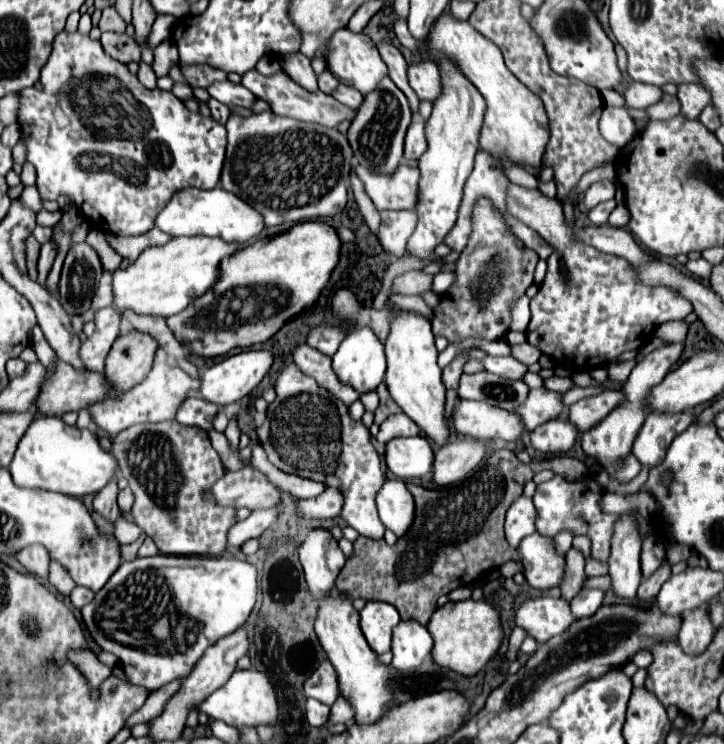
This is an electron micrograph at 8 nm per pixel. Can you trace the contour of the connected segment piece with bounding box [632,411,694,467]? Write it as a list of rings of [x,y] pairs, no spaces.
[[[652,411],[650,415],[646,415],[646,421],[636,435],[632,455],[640,461],[640,465],[660,465],[664,461],[666,449],[670,447],[670,441],[680,435],[692,421],[694,415],[690,411],[676,415],[662,415]]]

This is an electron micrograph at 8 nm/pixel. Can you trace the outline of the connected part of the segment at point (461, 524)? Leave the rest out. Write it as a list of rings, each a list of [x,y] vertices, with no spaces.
[[[494,449],[474,475],[462,483],[440,491],[408,485],[416,501],[416,517],[410,531],[398,539],[394,547],[388,547],[384,539],[358,537],[352,557],[346,559],[336,579],[336,589],[346,591],[352,599],[386,601],[398,609],[402,619],[412,617],[426,625],[432,611],[436,611],[440,595],[474,583],[486,569],[490,571],[510,559],[520,559],[518,551],[512,549],[502,535],[502,527],[508,507],[522,495],[524,483],[532,481],[532,469],[536,469],[536,473],[550,469],[568,481],[588,477],[588,467],[584,469],[584,463],[574,457],[562,455],[524,465],[512,451]]]

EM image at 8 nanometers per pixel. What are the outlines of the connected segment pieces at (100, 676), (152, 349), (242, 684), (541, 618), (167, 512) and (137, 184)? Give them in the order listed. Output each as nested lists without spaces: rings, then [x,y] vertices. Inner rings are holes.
[[[70,649],[68,659],[86,677],[86,681],[88,681],[91,688],[91,696],[93,699],[97,699],[99,697],[98,687],[110,676],[112,671],[106,665],[102,665],[98,661],[98,657],[88,649]]]
[[[140,331],[118,337],[108,353],[104,377],[112,387],[110,397],[118,397],[136,387],[152,369],[158,343]]]
[[[236,669],[232,673],[232,677],[228,679],[226,685],[222,685],[220,689],[216,689],[200,707],[202,713],[206,713],[212,719],[220,719],[232,727],[258,727],[258,725],[268,725],[274,727],[278,721],[278,697],[274,691],[272,681],[256,671],[256,669],[246,669],[240,671]]]
[[[554,597],[528,599],[516,613],[516,625],[524,627],[538,643],[548,641],[556,633],[564,633],[572,621],[576,619],[570,613],[570,605]]]
[[[170,419],[132,425],[110,441],[120,473],[134,493],[132,519],[154,539],[158,551],[164,555],[220,557],[228,547],[228,531],[236,525],[236,509],[218,505],[210,493],[226,469],[210,445],[208,431]]]
[[[78,31],[56,35],[38,85],[20,93],[18,123],[26,139],[28,161],[38,171],[40,197],[56,201],[58,195],[68,195],[82,207],[84,217],[104,233],[142,235],[154,227],[156,215],[176,191],[184,187],[212,189],[220,183],[226,153],[224,125],[188,111],[172,91],[146,89],[124,63],[104,53],[100,41],[92,41]]]

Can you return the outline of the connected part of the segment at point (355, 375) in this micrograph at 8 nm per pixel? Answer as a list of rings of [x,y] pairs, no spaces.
[[[356,327],[352,329],[344,341],[338,347],[338,353],[332,357],[332,369],[340,383],[354,387],[358,393],[374,391],[382,381],[386,373],[386,355],[384,345],[378,341],[378,337],[368,327]]]

